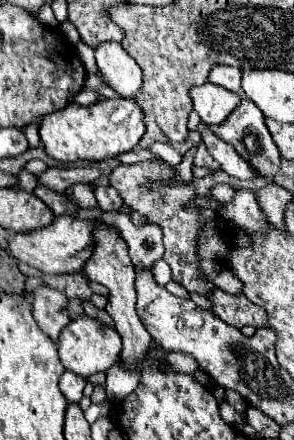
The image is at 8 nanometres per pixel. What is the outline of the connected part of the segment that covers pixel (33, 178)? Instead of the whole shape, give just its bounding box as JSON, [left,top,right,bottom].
[17,170,38,192]

